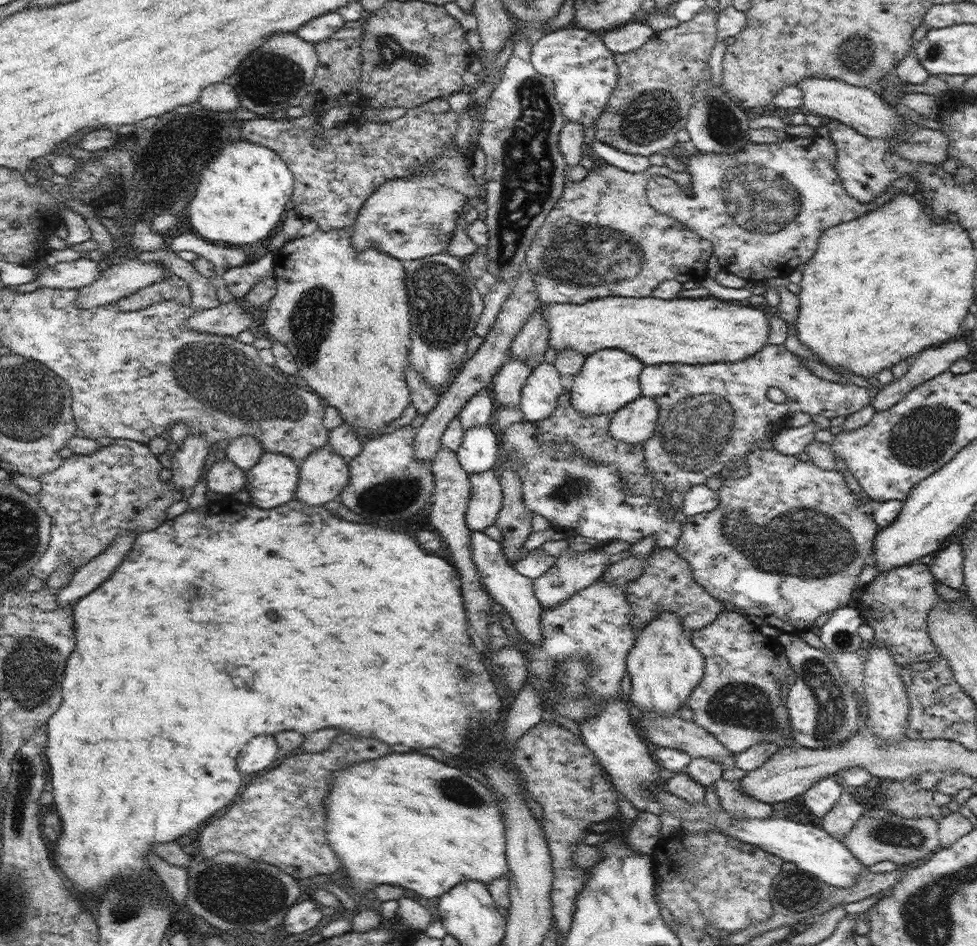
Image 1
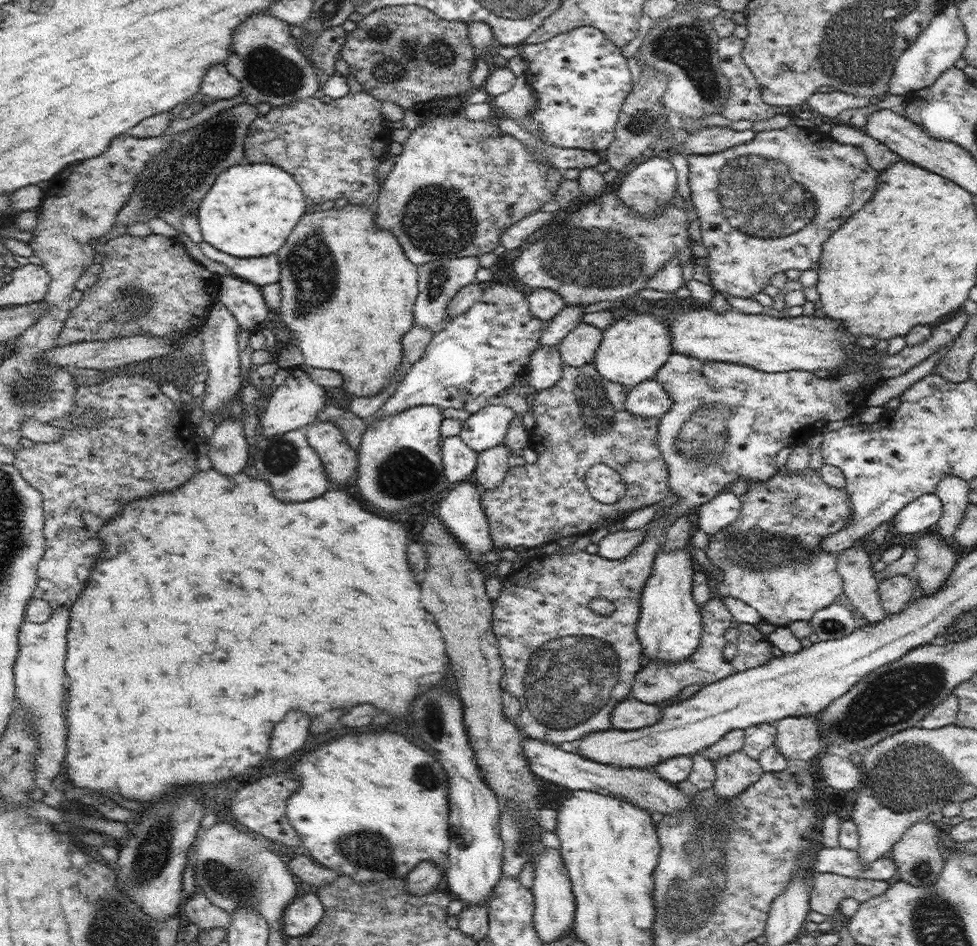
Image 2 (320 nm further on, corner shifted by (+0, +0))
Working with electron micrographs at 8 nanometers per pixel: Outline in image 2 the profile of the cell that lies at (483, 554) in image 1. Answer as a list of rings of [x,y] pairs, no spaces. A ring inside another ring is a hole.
[[[469,479],[466,482],[454,484],[451,491],[439,504],[438,510],[439,519],[446,525],[451,535],[454,535],[461,547],[464,547],[471,554],[471,559],[474,559],[475,563],[487,569],[488,562],[483,560],[483,556],[486,552],[496,549],[493,546],[487,517],[481,505],[481,492],[474,480]]]

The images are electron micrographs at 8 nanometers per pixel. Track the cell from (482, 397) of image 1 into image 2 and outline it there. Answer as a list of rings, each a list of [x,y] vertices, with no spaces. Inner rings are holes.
[[[502,283],[491,284],[489,288],[483,290],[482,298],[478,298],[478,300],[474,302],[474,306],[472,306],[472,308],[469,308],[467,312],[455,316],[450,321],[447,321],[446,325],[441,330],[438,330],[433,334],[432,340],[428,343],[422,358],[412,365],[412,369],[410,369],[410,371],[406,372],[406,375],[404,375],[404,381],[399,384],[396,392],[394,392],[394,394],[386,401],[386,404],[382,405],[382,408],[373,418],[379,419],[380,417],[396,415],[397,412],[402,412],[405,408],[420,405],[436,405],[443,409],[455,408],[468,410],[468,412],[471,412],[471,414],[477,413],[481,410],[481,408],[489,406],[489,398],[492,398],[493,396],[500,394],[502,391],[505,391],[508,387],[515,383],[522,373],[524,373],[523,367],[529,364],[531,354],[539,347],[539,340],[546,325],[546,321],[543,321],[541,318],[530,314],[528,298],[523,292],[518,290],[518,288]]]

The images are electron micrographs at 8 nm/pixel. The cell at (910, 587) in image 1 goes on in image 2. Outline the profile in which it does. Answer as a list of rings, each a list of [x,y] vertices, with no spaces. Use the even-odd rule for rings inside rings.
[[[906,575],[887,576],[878,581],[879,597],[884,610],[889,615],[897,615],[912,601],[912,594],[916,586]]]

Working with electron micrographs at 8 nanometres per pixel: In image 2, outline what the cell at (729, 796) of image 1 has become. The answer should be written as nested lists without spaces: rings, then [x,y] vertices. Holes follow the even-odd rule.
[[[742,750],[720,758],[713,764],[716,768],[714,792],[724,800],[738,798],[738,794],[745,792],[763,775],[758,760],[750,759]]]

